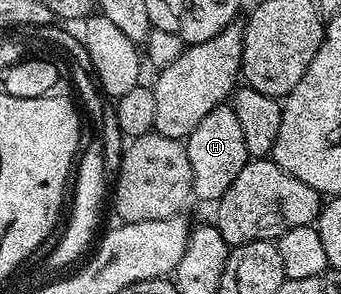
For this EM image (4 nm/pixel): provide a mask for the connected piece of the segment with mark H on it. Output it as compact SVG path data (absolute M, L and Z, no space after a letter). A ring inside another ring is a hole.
M229 104L213 108L197 128L185 140L189 168L193 168L192 195L203 202L218 203L225 192L229 192L229 184L237 180L237 172L245 168L249 155L245 148L245 136L241 132L241 124L237 120L237 112Z

